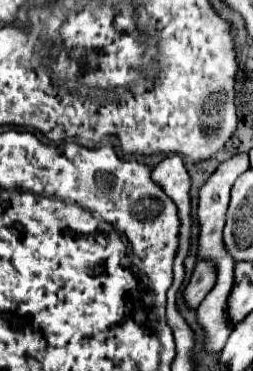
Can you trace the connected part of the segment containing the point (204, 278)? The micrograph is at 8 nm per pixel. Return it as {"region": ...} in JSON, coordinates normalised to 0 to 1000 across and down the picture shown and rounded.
{"region":[[[810,704],[779,709],[731,774],[731,822],[747,833],[779,833],[802,801],[842,779],[842,763],[850,763],[850,730],[834,725],[834,714],[818,714]]]}

